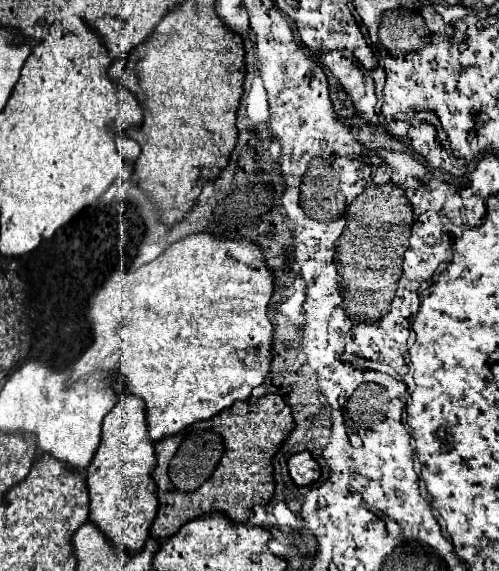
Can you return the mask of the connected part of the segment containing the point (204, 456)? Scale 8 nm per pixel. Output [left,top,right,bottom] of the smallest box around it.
[150,394,294,542]

